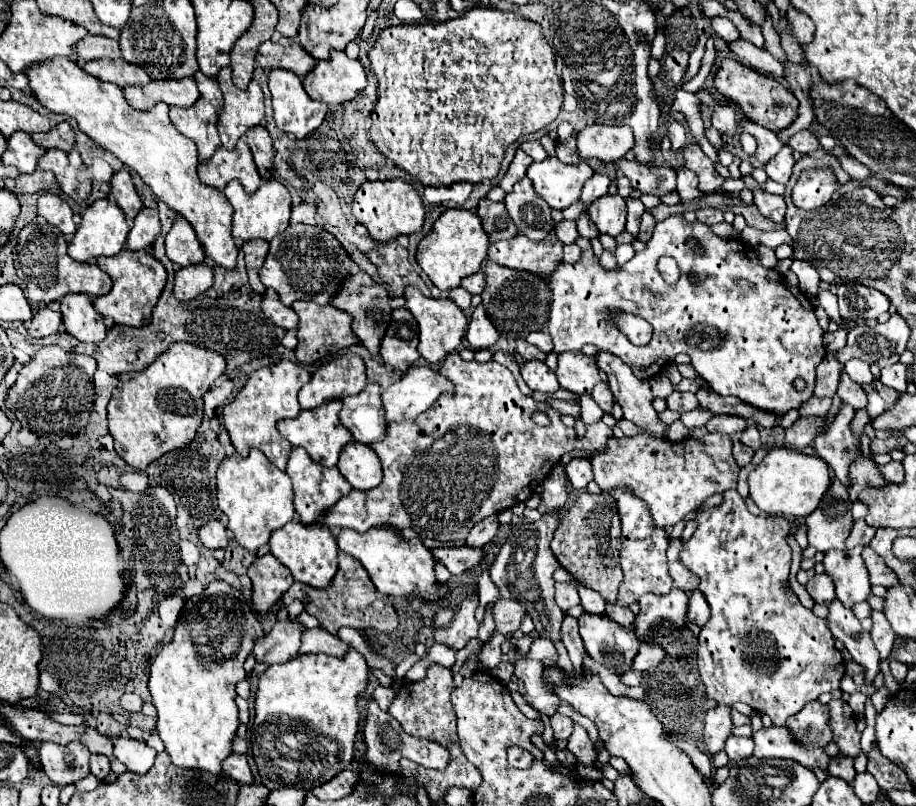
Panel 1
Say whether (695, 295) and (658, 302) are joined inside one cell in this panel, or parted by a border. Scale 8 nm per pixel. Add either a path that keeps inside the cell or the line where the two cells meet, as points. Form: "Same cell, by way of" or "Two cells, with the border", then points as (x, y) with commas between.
Same cell, by way of (676, 304)

